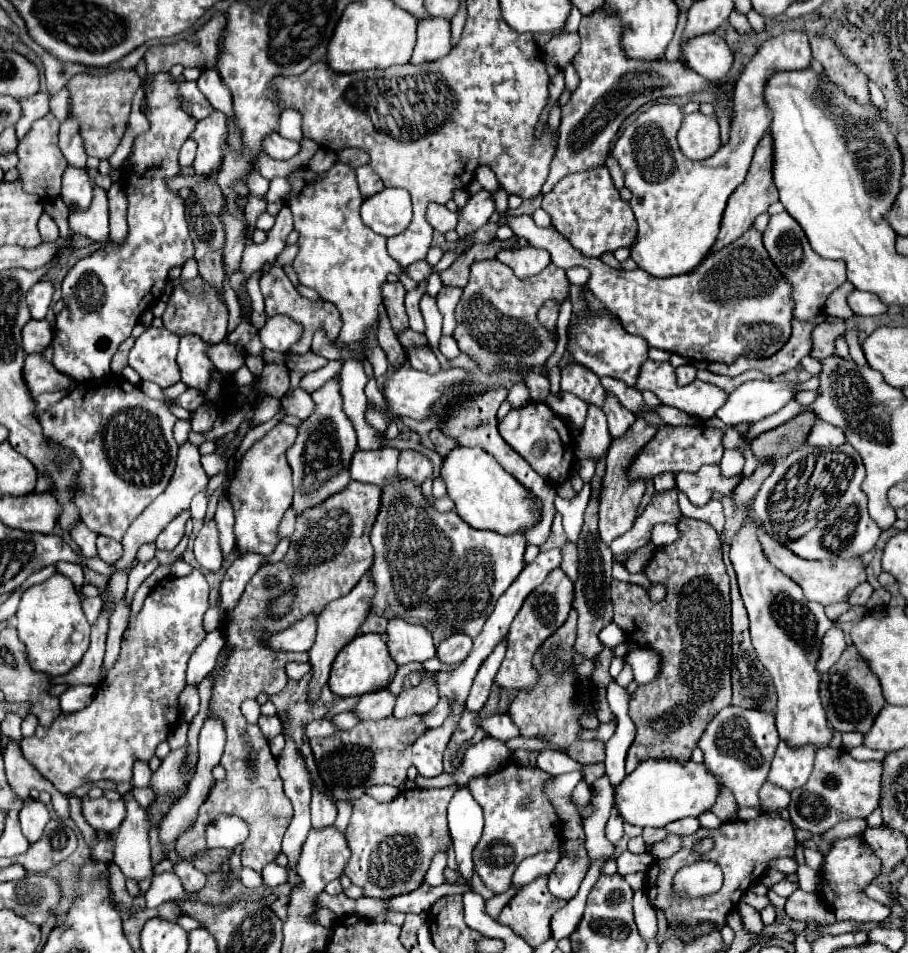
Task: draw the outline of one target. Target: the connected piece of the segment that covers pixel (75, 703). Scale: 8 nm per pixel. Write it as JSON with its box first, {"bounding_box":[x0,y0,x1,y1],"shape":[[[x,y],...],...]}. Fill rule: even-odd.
{"bounding_box":[59,685,95,713],"shape":[[[85,685],[69,687],[69,689],[59,697],[62,712],[75,713],[84,709],[91,703],[93,695],[95,695],[95,689],[93,689],[93,687],[85,687]]]}

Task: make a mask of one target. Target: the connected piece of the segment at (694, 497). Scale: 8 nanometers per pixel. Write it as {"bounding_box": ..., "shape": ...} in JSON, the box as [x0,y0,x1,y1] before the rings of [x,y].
{"bounding_box":[677,467,743,505],"shape":[[[701,467],[701,471],[695,473],[677,473],[677,489],[683,491],[693,505],[705,505],[709,503],[715,495],[719,497],[729,497],[733,495],[733,487],[743,479],[741,475],[735,477],[723,477],[721,467]]]}

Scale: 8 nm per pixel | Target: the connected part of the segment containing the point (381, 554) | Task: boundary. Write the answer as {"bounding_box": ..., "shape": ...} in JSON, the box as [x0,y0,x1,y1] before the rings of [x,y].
{"bounding_box":[371,479,525,645],"shape":[[[399,479],[395,485],[383,487],[381,511],[371,531],[371,543],[375,549],[373,561],[373,581],[377,595],[373,597],[371,611],[391,617],[401,617],[409,623],[423,625],[431,635],[435,645],[441,645],[449,635],[463,633],[477,637],[483,629],[487,617],[491,615],[497,599],[507,591],[507,587],[523,571],[525,535],[501,535],[495,531],[479,531],[465,523],[455,511],[439,513],[413,483]]]}

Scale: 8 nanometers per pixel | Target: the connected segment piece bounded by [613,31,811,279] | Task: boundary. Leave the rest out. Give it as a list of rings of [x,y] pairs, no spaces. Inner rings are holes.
[[[785,31],[767,39],[737,79],[729,141],[705,161],[691,161],[681,153],[677,132],[683,113],[677,105],[653,105],[621,133],[613,155],[625,171],[625,185],[633,193],[631,207],[639,223],[639,235],[631,247],[631,259],[639,269],[665,279],[685,275],[701,263],[717,239],[729,195],[745,181],[753,151],[769,129],[773,115],[769,115],[769,107],[765,107],[765,79],[779,69],[803,71],[809,67],[809,61],[811,47],[807,33]]]

